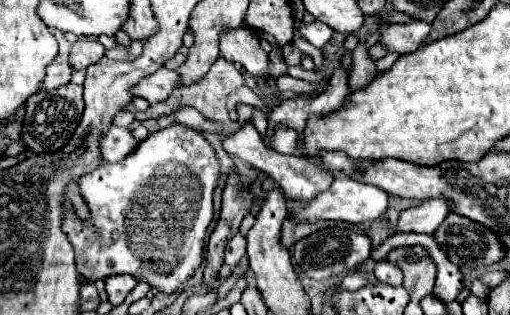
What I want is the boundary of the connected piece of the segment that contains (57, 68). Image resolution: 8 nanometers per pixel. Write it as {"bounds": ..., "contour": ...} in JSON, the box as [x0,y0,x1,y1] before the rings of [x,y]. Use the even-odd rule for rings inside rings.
{"bounds":[42,61,72,89],"contour":[[[54,61],[52,65],[48,65],[48,73],[42,89],[56,89],[56,87],[68,85],[70,75],[72,75],[72,65],[68,61]]]}

